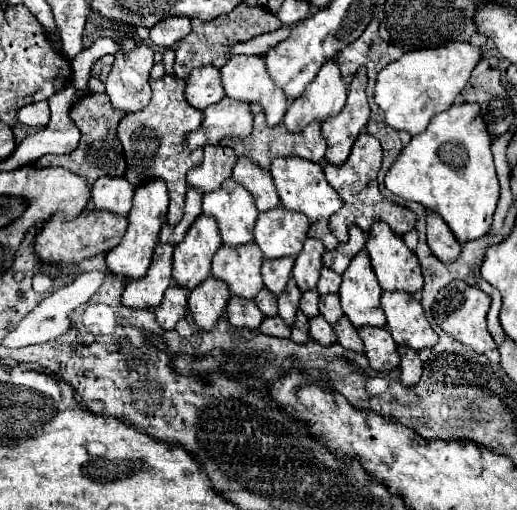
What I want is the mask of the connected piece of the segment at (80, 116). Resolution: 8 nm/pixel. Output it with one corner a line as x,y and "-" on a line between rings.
84,94
70,110
70,118
74,120
74,124
80,128
80,144
76,150
72,150
70,154
64,156
42,156
34,162
36,168
42,166
62,166
68,168
70,172
82,176
88,186
92,186
100,176
122,176
126,170
126,162
124,162
124,152
122,146
116,138
116,126
120,122
120,118
124,116
124,112
114,110
110,106
110,98
106,94

